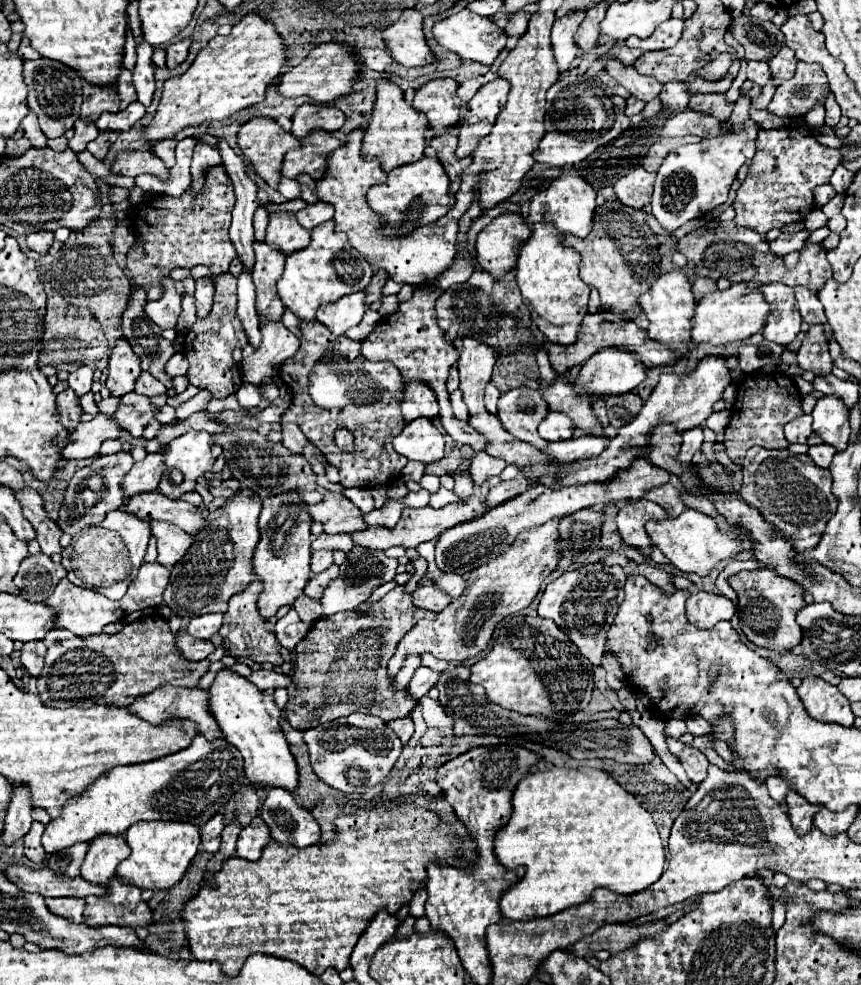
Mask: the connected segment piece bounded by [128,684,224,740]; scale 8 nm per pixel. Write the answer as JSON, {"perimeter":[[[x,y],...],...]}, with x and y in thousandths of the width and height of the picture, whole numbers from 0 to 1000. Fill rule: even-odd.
{"perimeter":[[[186,696],[184,701],[179,701],[177,705],[170,705],[170,707],[163,707],[153,717],[149,717],[149,721],[163,729],[167,729],[170,733],[174,735],[190,735],[195,731],[221,731],[230,737],[230,743],[239,749],[239,751],[249,751],[249,749],[260,749],[260,745],[256,743],[256,737],[251,735],[246,723],[242,723],[242,703],[239,701],[232,701],[232,698],[225,698],[225,701],[218,701],[218,698],[204,698],[204,696]]]}

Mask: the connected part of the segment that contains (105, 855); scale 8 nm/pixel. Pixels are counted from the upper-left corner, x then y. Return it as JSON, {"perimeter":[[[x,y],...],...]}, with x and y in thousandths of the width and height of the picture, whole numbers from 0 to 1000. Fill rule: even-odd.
{"perimeter":[[[114,849],[105,855],[105,863],[95,875],[93,889],[107,897],[123,899],[135,879],[151,869],[144,849]]]}

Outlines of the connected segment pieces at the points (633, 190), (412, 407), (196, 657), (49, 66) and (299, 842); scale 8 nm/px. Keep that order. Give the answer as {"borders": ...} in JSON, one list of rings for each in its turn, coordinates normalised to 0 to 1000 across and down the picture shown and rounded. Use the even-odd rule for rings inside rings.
{"borders":[[[[746,169],[736,171],[713,187],[715,201],[725,209],[748,211],[750,207],[755,207],[757,193],[760,193],[760,183],[762,183],[760,175],[753,175]]],[[[474,388],[469,396],[467,420],[469,420],[472,430],[476,430],[479,426],[488,422],[497,426],[509,424],[509,406],[504,398],[492,388]]],[[[221,627],[210,628],[209,640],[211,640],[211,642],[204,644],[202,654],[204,654],[204,658],[207,658],[207,662],[209,662],[211,668],[216,668],[216,670],[221,670],[221,672],[232,672],[232,670],[242,668],[242,664],[249,662],[249,656],[246,656],[246,652],[228,650],[225,646],[221,646],[217,642],[220,630]]],[[[30,61],[28,63],[28,83],[35,91],[33,108],[44,118],[46,130],[53,140],[67,140],[77,132],[86,128],[93,120],[93,106],[95,106],[95,81],[84,71],[65,61]]],[[[316,800],[302,820],[304,832],[314,841],[314,849],[321,855],[339,859],[362,859],[372,855],[372,839],[365,828],[346,818],[339,804],[330,800]]]]}

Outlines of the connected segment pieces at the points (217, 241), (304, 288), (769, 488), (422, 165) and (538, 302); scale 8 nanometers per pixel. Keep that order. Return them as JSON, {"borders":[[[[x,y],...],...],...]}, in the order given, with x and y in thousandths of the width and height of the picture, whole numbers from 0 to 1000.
{"borders":[[[[258,166],[242,171],[239,185],[232,197],[223,199],[218,191],[211,199],[200,201],[193,197],[179,197],[158,209],[151,209],[149,223],[156,238],[165,248],[153,248],[146,258],[146,276],[151,286],[170,294],[170,307],[184,305],[188,298],[188,284],[197,280],[202,272],[225,272],[230,268],[242,270],[249,278],[265,276],[267,266],[274,262],[274,254],[267,248],[267,215],[274,207],[269,185]]],[[[383,223],[362,234],[362,246],[358,252],[332,262],[332,272],[323,286],[323,301],[348,325],[365,327],[372,309],[390,307],[402,298],[423,294],[430,288],[432,276],[434,274],[425,262],[407,250],[404,240],[400,236],[388,236],[388,225]]],[[[876,453],[866,459],[862,479],[864,489],[859,504],[873,512],[887,524],[887,528],[899,532],[906,540],[915,542],[925,560],[941,558],[952,550],[962,528],[971,522],[973,516],[973,508],[964,499],[964,477],[950,475],[936,461],[925,463],[918,457],[890,457]]],[[[490,160],[485,164],[469,166],[451,177],[448,187],[439,187],[427,193],[430,211],[444,217],[451,231],[462,238],[476,238],[485,229],[506,225],[527,209],[527,205],[530,201],[523,197],[523,181],[509,160]]],[[[620,227],[616,244],[606,250],[602,260],[599,286],[604,290],[609,309],[616,313],[616,321],[620,329],[639,347],[646,347],[646,349],[664,349],[669,345],[669,337],[674,335],[674,327],[683,317],[685,292],[674,284],[671,270],[674,270],[674,258],[667,252],[655,250],[655,242],[650,236],[646,236],[646,231],[641,231],[639,227]]]]}

